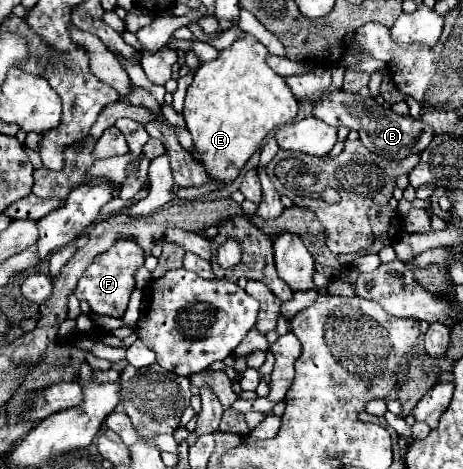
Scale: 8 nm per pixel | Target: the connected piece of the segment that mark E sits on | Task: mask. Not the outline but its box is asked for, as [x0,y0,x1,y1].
[184,36,298,186]

